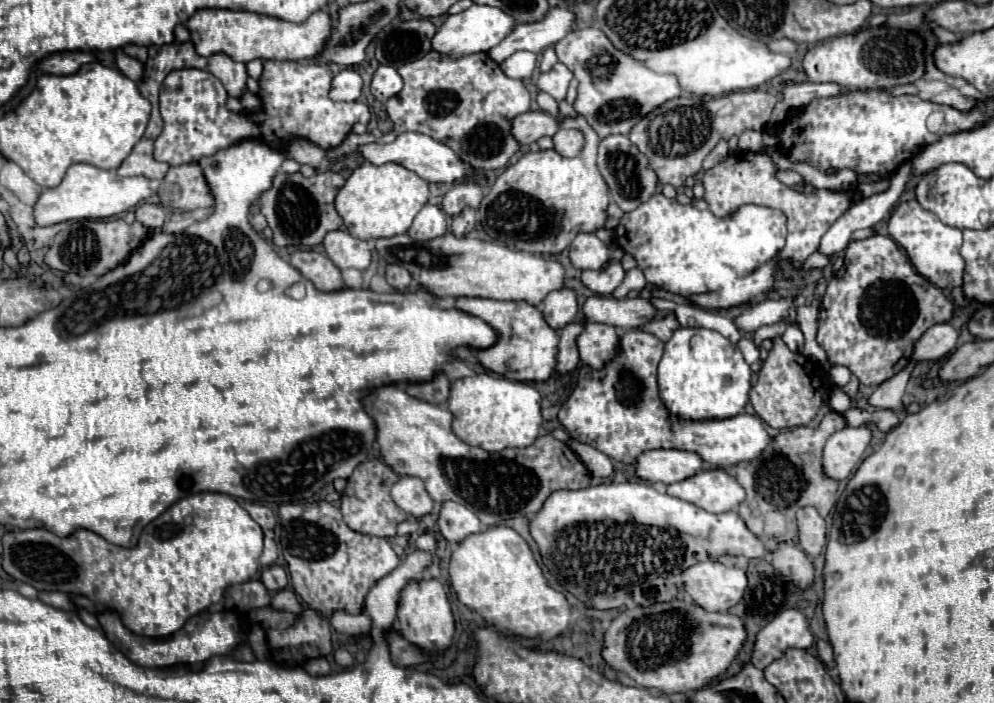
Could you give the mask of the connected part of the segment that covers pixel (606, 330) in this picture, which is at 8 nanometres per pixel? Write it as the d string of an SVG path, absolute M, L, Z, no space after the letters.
M586 322L582 334L578 336L578 352L580 360L586 366L602 368L606 360L610 360L618 350L618 332L614 326Z

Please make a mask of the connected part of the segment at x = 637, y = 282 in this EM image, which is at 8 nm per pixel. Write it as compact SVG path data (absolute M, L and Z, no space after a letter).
M632 268L626 272L626 278L624 282L614 290L614 298L626 298L630 290L644 290L646 286L646 280L644 280L644 274L638 270L638 268Z

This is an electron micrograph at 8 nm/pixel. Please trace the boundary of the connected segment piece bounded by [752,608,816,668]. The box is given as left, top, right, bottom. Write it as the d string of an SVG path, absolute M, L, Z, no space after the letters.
M788 608L758 632L752 664L756 668L766 668L772 660L782 658L786 648L808 650L814 646L814 642L816 638L808 618L800 610Z

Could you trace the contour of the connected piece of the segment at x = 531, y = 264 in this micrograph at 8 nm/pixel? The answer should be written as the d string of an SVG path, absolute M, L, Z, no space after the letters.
M450 232L428 242L416 242L408 234L380 238L376 240L376 250L388 264L406 268L412 278L434 296L478 296L514 302L524 300L538 306L550 292L564 288L566 278L564 266L554 258L478 238L456 238Z

